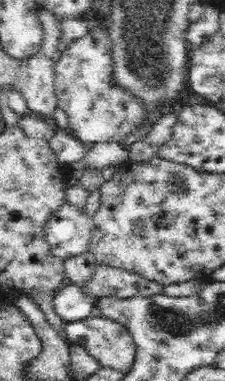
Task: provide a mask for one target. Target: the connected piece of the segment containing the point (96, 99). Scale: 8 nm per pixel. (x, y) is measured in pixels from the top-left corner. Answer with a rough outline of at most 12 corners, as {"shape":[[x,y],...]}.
{"shape":[[101,27],[56,62],[58,108],[81,142],[117,143],[144,119],[110,82]]}

